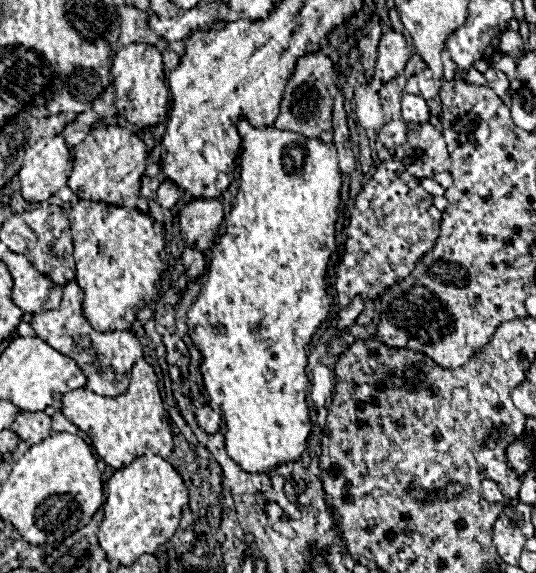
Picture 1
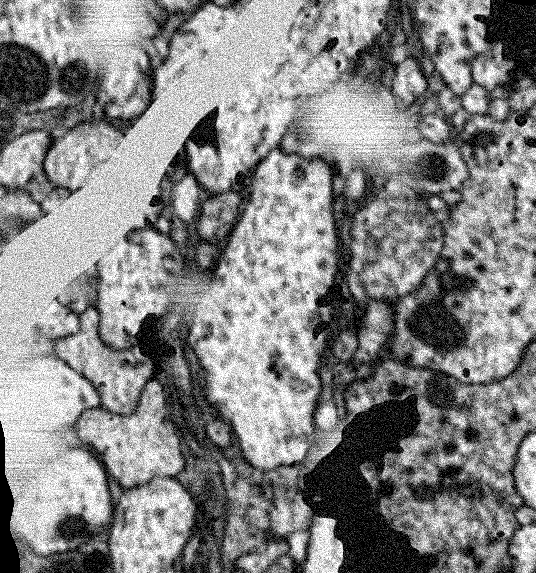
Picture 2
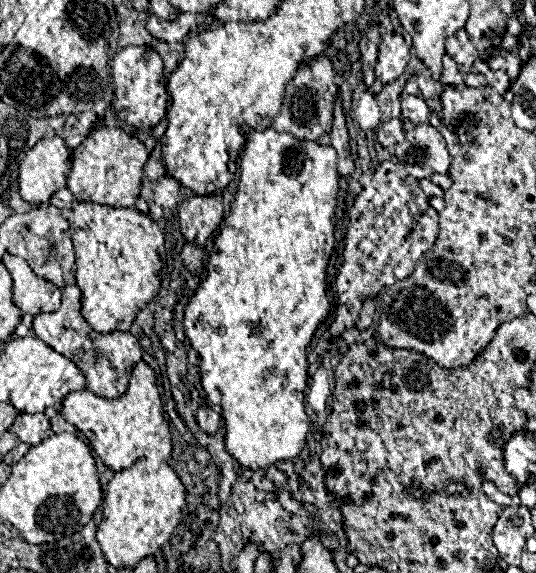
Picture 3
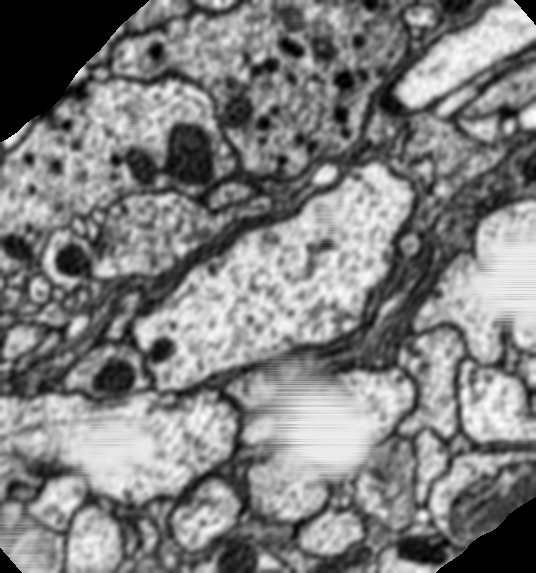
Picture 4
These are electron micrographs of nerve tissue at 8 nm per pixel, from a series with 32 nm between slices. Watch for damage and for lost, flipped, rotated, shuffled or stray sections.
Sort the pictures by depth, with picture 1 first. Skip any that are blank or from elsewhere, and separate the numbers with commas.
1, 3, 4, 2

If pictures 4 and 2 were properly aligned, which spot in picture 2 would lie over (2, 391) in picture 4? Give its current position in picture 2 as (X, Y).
(382, 33)

